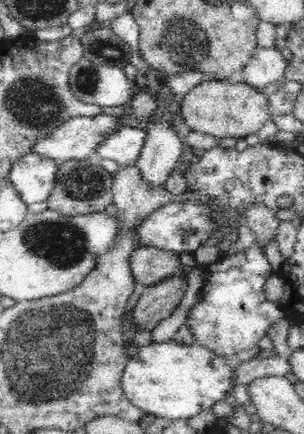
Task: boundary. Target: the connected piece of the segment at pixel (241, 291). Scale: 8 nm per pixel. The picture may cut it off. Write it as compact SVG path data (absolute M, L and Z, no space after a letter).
M212 243L204 245L193 252L198 266L206 266L204 273L202 294L190 307L186 315L186 324L194 344L212 349L222 356L234 357L240 351L254 348L260 340L266 337L267 332L274 323L284 318L279 304L268 299L265 290L265 283L268 277L272 275L271 267L264 250L259 247L252 247L240 255L225 257L218 260L218 246Z

